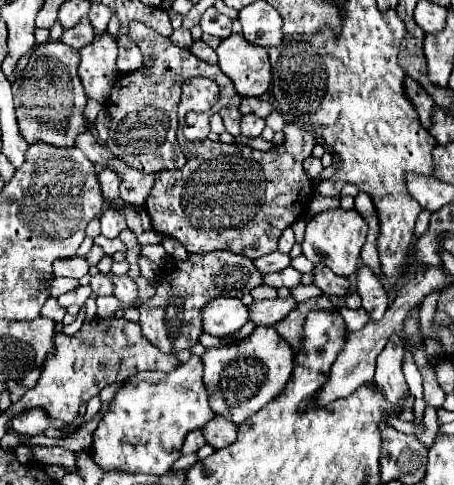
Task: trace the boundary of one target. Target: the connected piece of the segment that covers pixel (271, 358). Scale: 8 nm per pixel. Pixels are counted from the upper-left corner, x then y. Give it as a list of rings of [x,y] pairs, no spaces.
[[[259,326],[255,334],[233,344],[233,348],[207,348],[201,360],[205,368],[203,382],[213,412],[229,418],[237,426],[261,410],[271,398],[281,394],[293,372],[293,350],[273,326]]]

